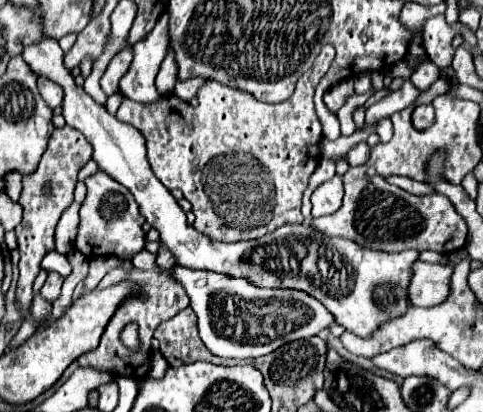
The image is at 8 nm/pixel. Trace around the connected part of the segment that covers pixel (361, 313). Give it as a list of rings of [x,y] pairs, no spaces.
[[[42,40],[40,44],[28,46],[22,56],[38,76],[50,78],[64,88],[62,116],[66,118],[66,124],[80,130],[92,144],[98,168],[132,192],[146,222],[160,232],[160,240],[174,252],[180,266],[210,270],[230,278],[246,278],[260,288],[302,290],[322,302],[334,320],[356,336],[370,336],[382,322],[402,316],[408,310],[406,288],[410,282],[410,266],[420,256],[418,250],[404,250],[398,254],[368,250],[352,240],[322,236],[322,232],[310,228],[310,224],[282,226],[258,240],[234,244],[214,242],[196,232],[196,228],[186,222],[186,214],[174,196],[152,174],[142,134],[130,124],[110,116],[104,106],[96,104],[84,92],[84,88],[78,88],[62,62],[62,54],[56,40]]]

